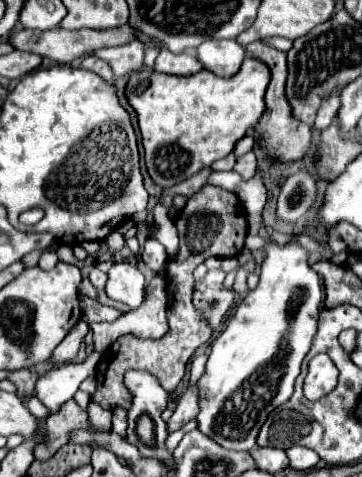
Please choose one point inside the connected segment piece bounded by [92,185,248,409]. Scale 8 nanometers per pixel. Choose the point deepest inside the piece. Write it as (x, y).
(212, 224)

